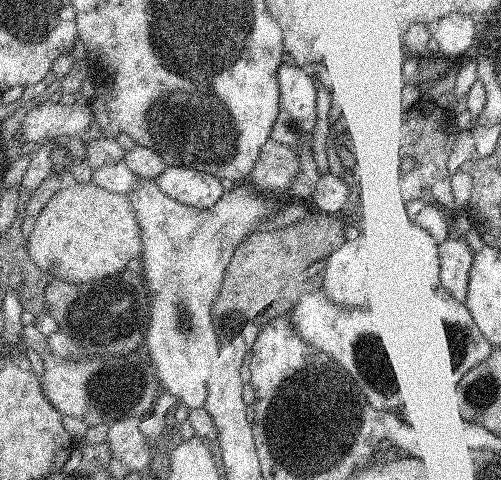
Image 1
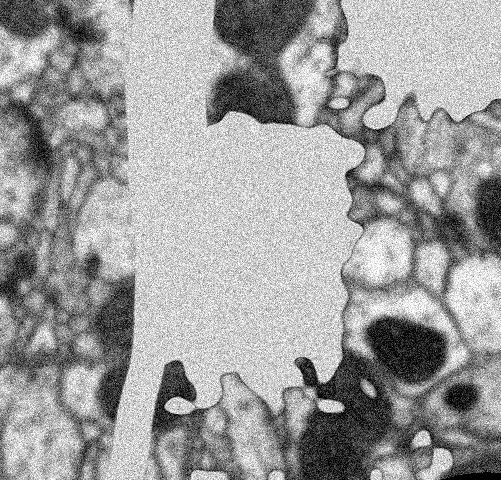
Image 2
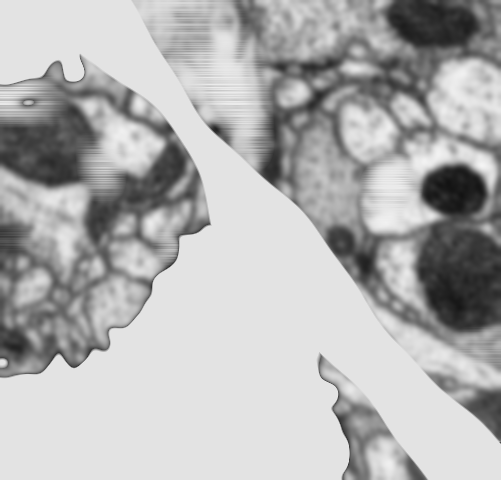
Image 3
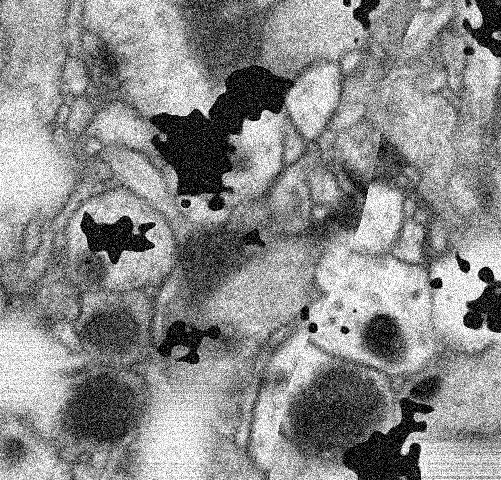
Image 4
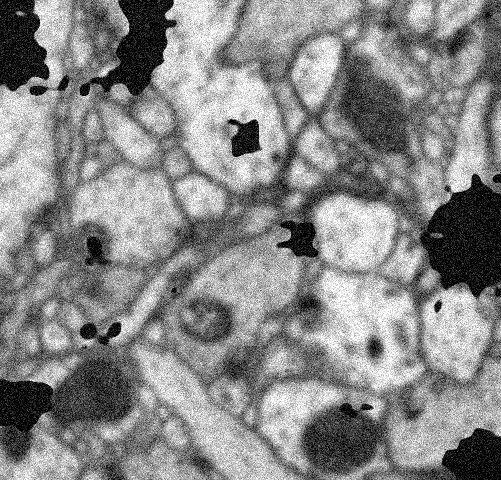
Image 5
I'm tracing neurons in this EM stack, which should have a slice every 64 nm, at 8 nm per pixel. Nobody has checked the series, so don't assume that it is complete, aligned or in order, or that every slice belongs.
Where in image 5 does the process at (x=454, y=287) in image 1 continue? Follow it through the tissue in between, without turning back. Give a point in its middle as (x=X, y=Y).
(x=404, y=268)

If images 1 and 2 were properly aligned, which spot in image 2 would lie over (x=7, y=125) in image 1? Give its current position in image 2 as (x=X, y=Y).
(x=31, y=119)

